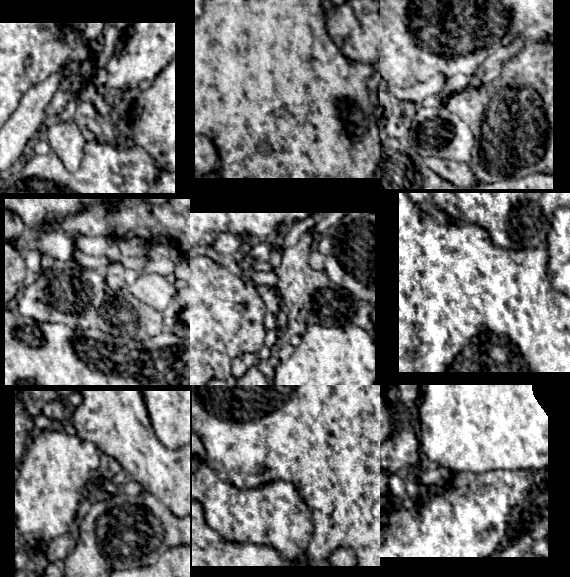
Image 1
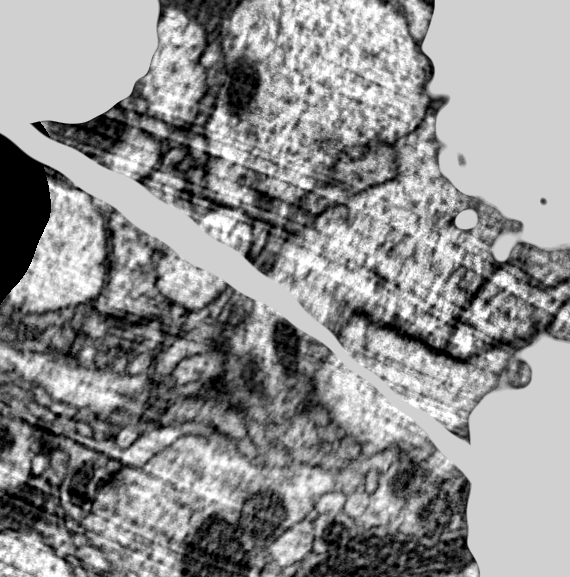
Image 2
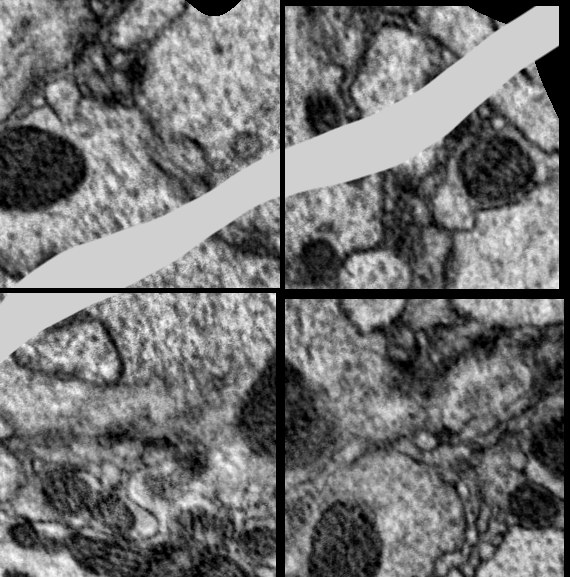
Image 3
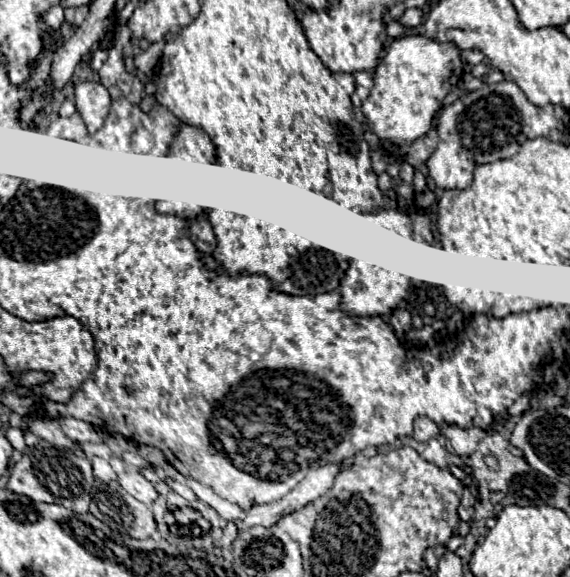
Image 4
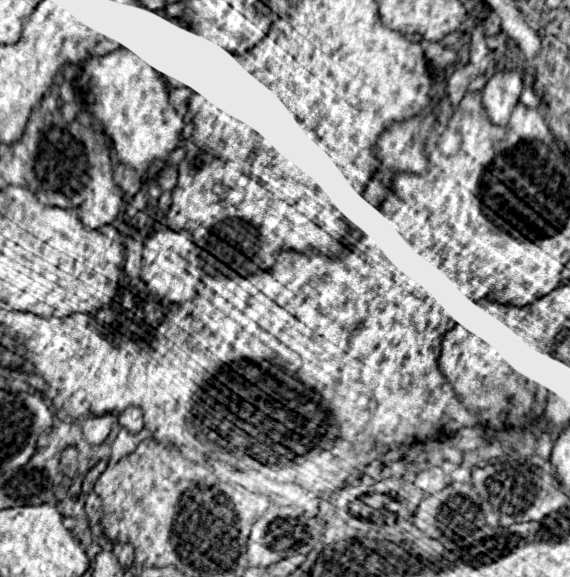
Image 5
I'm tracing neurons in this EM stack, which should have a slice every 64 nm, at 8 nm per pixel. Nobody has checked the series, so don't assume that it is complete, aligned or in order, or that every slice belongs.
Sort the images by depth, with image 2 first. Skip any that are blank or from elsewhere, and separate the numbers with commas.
2, 3, 1, 4, 5

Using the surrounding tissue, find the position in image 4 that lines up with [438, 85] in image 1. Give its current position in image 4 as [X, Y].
[263, 502]

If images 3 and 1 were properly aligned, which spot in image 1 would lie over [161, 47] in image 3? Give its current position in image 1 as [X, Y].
[160, 83]

